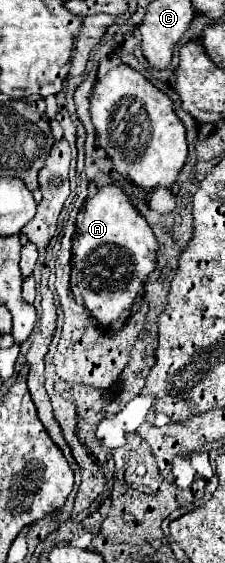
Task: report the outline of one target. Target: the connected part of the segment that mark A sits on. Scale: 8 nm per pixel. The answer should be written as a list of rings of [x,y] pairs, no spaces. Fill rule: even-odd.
[[[115,184],[99,188],[85,206],[85,212],[77,218],[73,238],[73,280],[81,290],[85,308],[101,326],[111,326],[135,304],[145,278],[155,270],[157,250],[159,244],[149,224],[133,208],[125,192]]]

